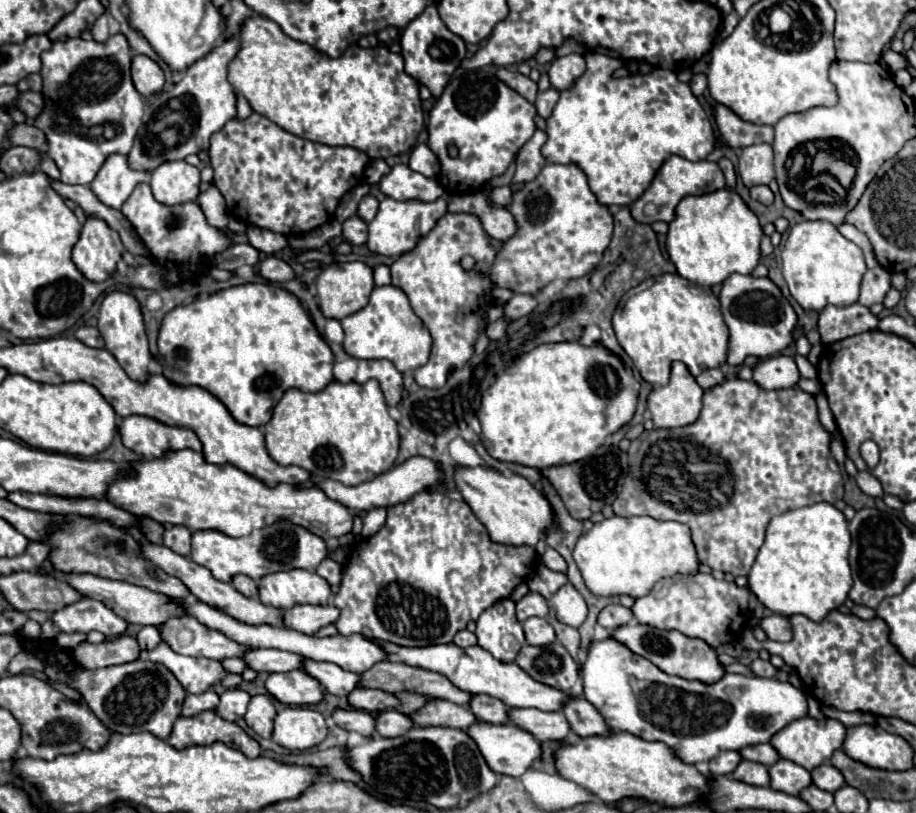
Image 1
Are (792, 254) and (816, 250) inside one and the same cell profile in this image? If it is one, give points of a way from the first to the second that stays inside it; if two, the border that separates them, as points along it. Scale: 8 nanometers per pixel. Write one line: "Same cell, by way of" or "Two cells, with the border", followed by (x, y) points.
Same cell, by way of (803, 257)

